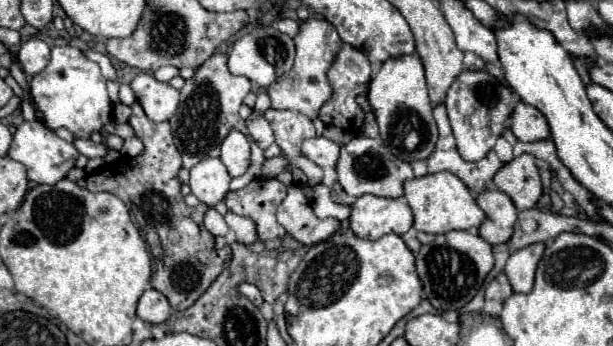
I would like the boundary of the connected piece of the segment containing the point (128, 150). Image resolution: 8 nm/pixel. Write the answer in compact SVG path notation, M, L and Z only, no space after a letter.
M128 138L124 142L120 154L124 154L124 156L138 156L142 150L144 150L144 144L142 144L140 138Z

